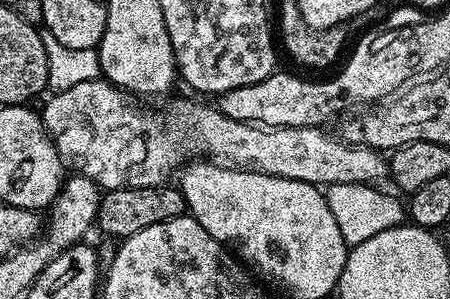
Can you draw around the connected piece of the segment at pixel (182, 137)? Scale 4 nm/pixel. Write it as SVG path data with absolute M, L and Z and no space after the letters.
M103 79L75 84L70 90L52 93L42 108L44 130L48 132L61 161L65 166L72 165L81 177L89 177L101 190L133 189L163 185L168 177L185 164L184 152L196 153L201 158L213 161L215 165L224 165L228 169L245 169L255 173L274 175L282 179L298 179L317 187L327 187L338 183L358 183L376 185L390 173L390 161L379 149L367 149L365 145L349 145L339 136L331 137L323 133L323 128L310 127L270 127L247 125L244 121L235 121L220 113L219 108L199 105L196 101L180 101L165 117L159 117L148 109L143 109L131 93L119 89Z

